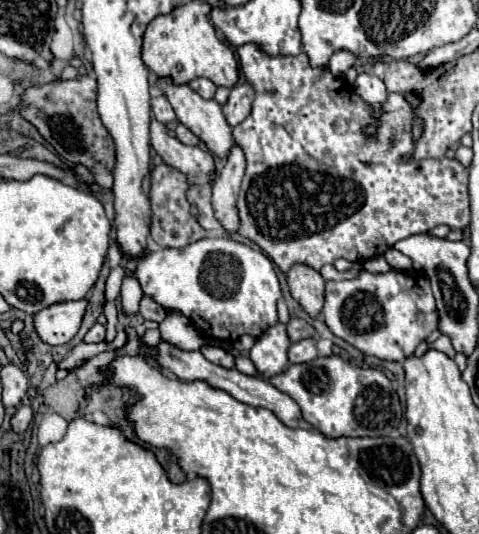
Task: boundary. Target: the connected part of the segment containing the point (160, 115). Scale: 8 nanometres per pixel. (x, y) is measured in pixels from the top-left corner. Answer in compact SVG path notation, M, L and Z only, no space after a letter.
M164 95L152 99L150 105L152 105L152 115L154 115L156 121L168 125L168 123L172 123L176 119L176 113L172 111L172 105L168 103L168 99L164 99Z

